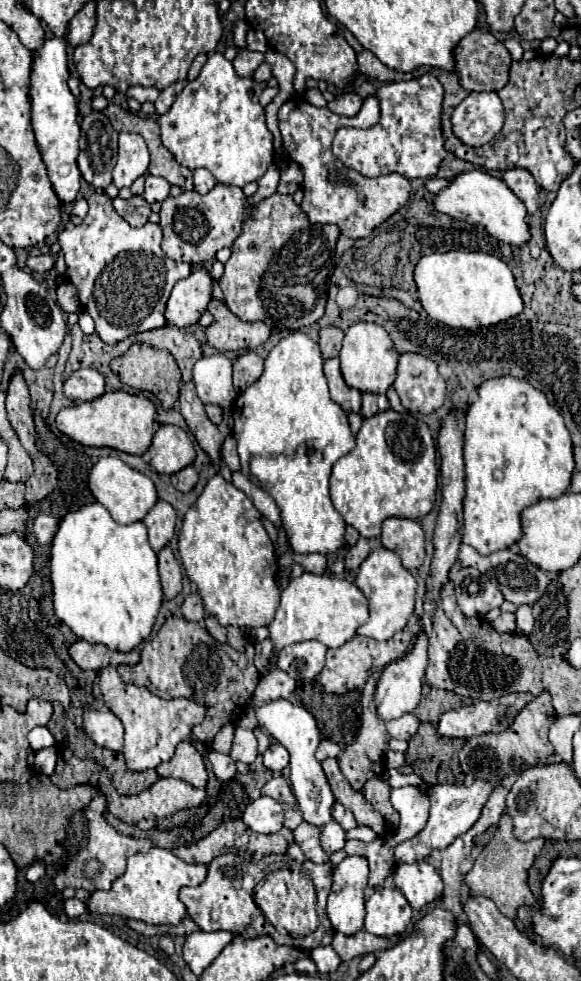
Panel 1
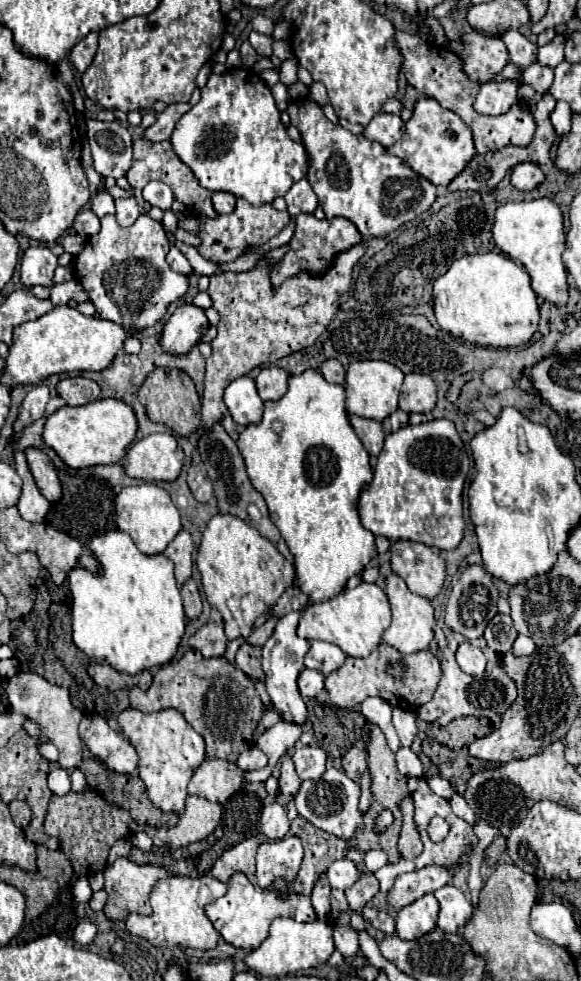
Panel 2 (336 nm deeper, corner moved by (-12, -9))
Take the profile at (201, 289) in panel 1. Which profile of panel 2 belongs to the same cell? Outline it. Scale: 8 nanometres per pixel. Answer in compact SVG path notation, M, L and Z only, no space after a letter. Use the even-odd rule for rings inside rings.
M180 305L166 321L160 345L164 347L164 351L174 355L188 353L194 345L198 345L208 325L210 323L204 309L196 305Z

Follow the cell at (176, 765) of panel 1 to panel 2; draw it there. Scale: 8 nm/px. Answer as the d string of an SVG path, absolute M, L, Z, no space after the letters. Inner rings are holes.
M204 759L188 783L188 793L204 797L210 803L224 803L242 787L242 775L244 773L234 763L222 759Z

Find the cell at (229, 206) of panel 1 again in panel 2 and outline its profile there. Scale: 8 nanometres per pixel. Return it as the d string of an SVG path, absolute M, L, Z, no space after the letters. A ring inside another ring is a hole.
M238 199L236 209L230 215L218 215L214 219L210 219L206 215L198 215L196 219L198 219L196 237L200 239L200 245L196 249L204 259L208 259L212 263L218 263L218 265L220 263L230 263L236 257L240 257L246 249L266 243L268 239L278 235L290 223L288 211L278 211L270 203L254 207L246 199Z

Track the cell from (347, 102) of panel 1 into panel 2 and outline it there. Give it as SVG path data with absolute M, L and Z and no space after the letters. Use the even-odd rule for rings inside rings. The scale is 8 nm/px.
M378 113L366 127L364 127L364 137L370 141L378 141L382 147L390 147L396 143L402 135L404 121L398 115L388 115L388 113Z

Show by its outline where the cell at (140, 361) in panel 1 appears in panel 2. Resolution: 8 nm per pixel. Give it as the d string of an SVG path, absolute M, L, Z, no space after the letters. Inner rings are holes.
M154 369L138 391L138 401L146 407L146 413L152 421L168 425L174 433L188 437L194 433L200 423L200 399L194 387L194 381L180 369Z

